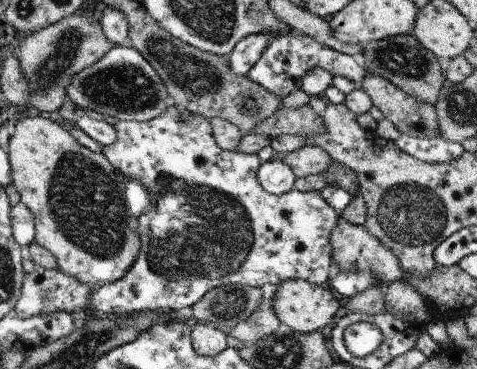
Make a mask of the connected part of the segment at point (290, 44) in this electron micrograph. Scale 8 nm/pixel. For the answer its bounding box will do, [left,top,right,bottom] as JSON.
[247,29,369,99]

